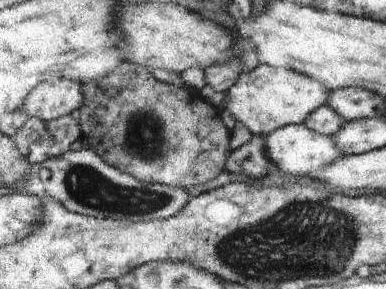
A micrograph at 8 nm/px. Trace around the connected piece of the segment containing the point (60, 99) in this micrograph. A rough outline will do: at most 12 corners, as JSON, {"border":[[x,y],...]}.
{"border":[[59,78],[29,93],[22,110],[47,122],[87,104],[82,82]]}

